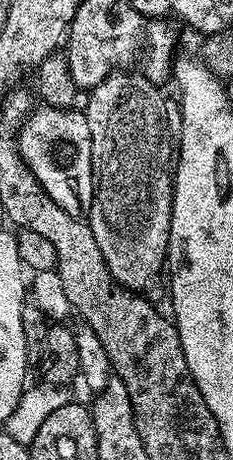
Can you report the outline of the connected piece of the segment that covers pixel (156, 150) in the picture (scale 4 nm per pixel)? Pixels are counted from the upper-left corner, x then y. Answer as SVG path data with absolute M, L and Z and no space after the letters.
M124 68L109 73L101 83L88 91L89 103L83 106L87 120L87 128L91 128L91 172L93 173L93 199L87 211L87 221L91 228L91 236L95 236L95 244L99 244L99 252L103 252L105 266L109 274L121 286L141 288L157 269L164 267L169 252L169 229L171 228L171 212L173 211L173 179L171 177L171 146L169 150L169 118L165 115L165 98L160 94L158 83L147 80L142 74Z

